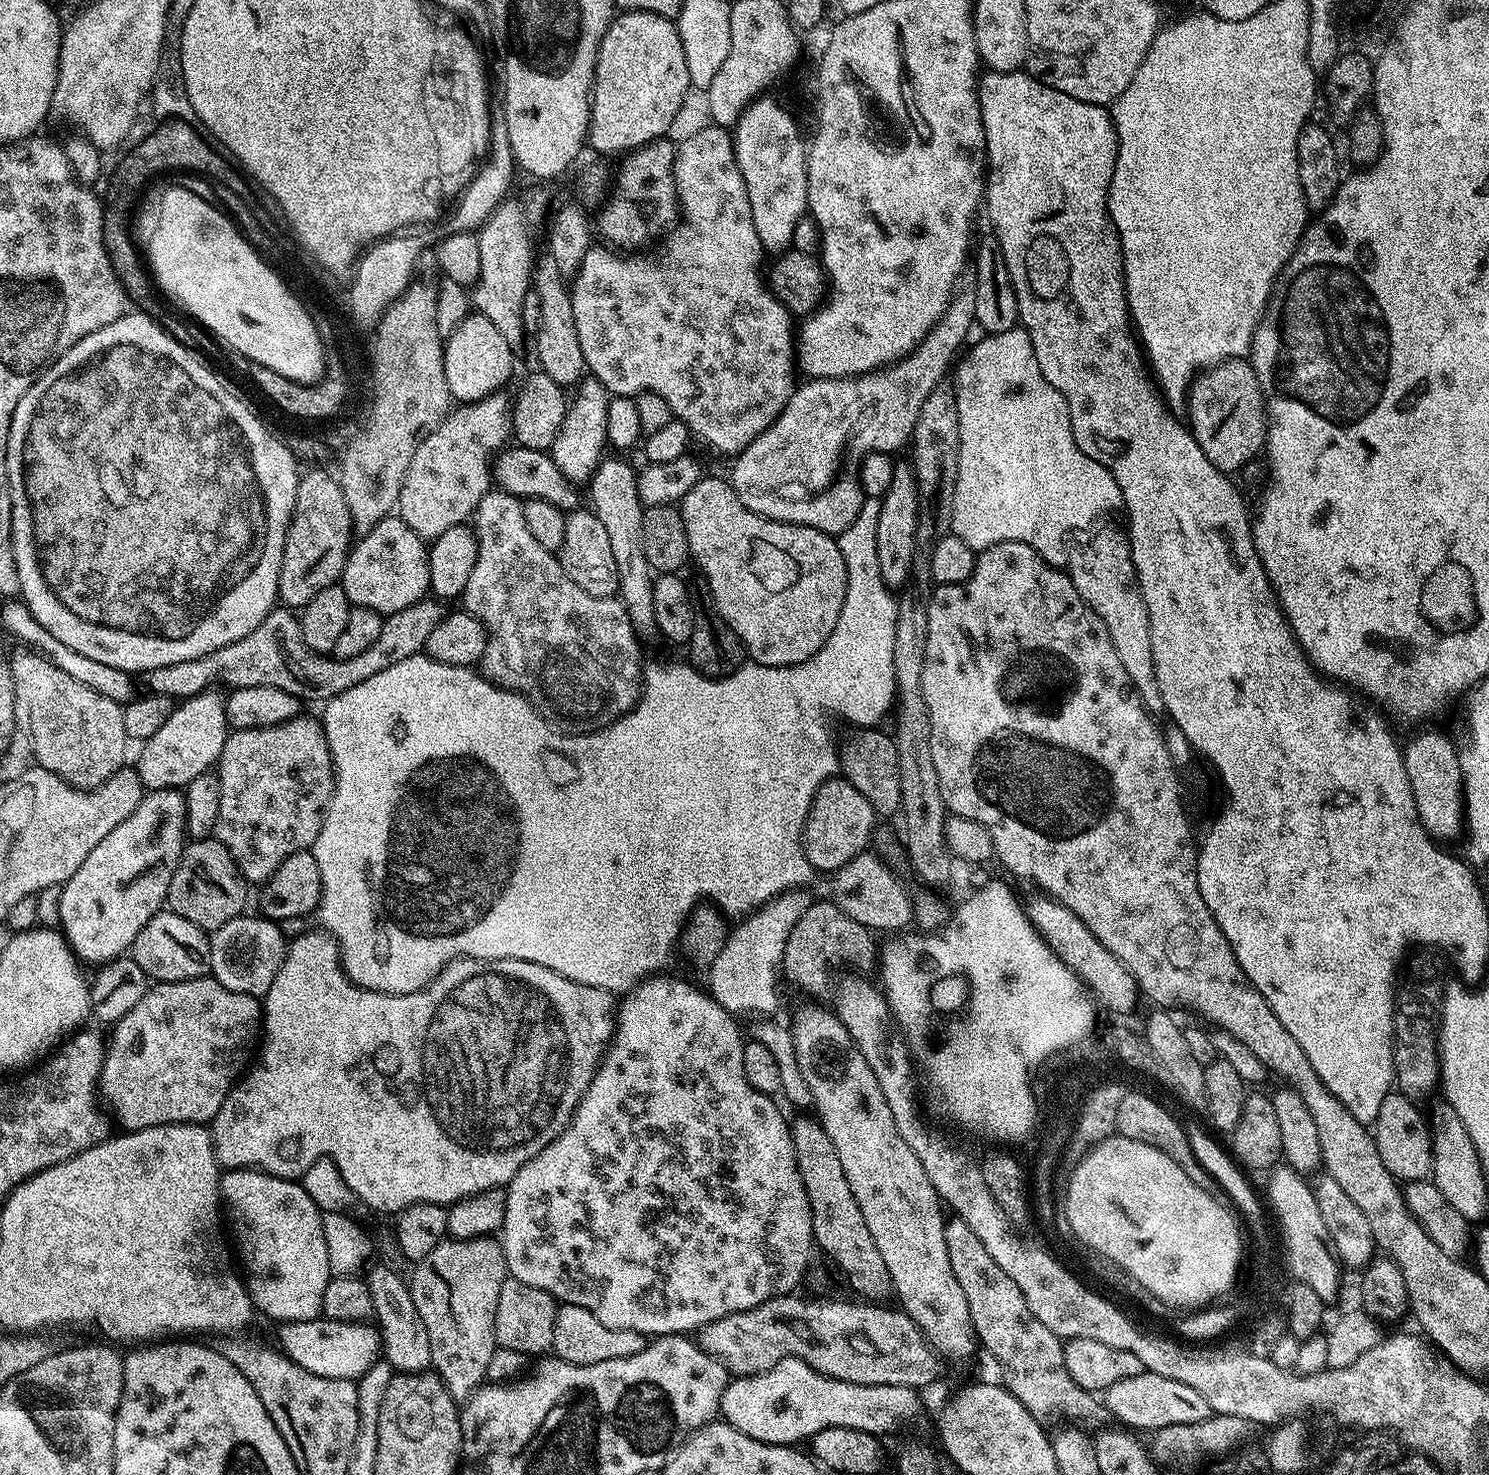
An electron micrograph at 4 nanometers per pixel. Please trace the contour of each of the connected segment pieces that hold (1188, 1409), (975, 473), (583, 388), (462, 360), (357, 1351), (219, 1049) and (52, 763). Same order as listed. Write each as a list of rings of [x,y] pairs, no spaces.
[[[1138,1371],[1130,1378],[1122,1378],[1114,1382],[1103,1393],[1102,1400],[1108,1403],[1108,1408],[1129,1429],[1148,1428],[1155,1430],[1162,1426],[1178,1426],[1190,1422],[1202,1422],[1213,1415],[1212,1407],[1193,1390],[1191,1386],[1185,1386],[1183,1382],[1174,1382],[1174,1378],[1162,1378],[1162,1374]]]
[[[1017,326],[1005,332],[984,334],[981,337],[981,340],[972,349],[969,347],[959,357],[959,360],[961,359],[960,365],[956,368],[956,380],[954,379],[956,401],[958,402],[958,438],[960,439],[960,445],[958,446],[956,485],[950,505],[951,535],[962,538],[962,542],[966,542],[974,550],[983,550],[998,542],[1022,542],[1033,548],[1047,564],[1063,565],[1066,560],[1064,535],[1071,528],[1084,527],[1095,516],[1102,515],[1110,508],[1119,509],[1123,505],[1124,499],[1118,490],[1118,482],[1114,482],[1114,478],[1108,473],[1107,468],[1104,468],[1098,462],[1094,462],[1094,458],[1082,454],[1082,450],[1074,442],[1074,434],[1070,426],[1070,410],[1066,398],[1062,398],[1062,394],[1058,394],[1058,390],[1054,390],[1054,386],[1050,386],[1050,382],[1046,382],[1042,370],[1038,370],[1038,358],[1034,358],[1034,346],[1030,342],[1027,330],[1023,326]]]
[[[591,374],[585,375],[575,392],[576,397],[573,400],[571,397],[564,414],[564,421],[560,423],[560,429],[552,439],[550,455],[561,475],[573,485],[578,486],[583,480],[584,483],[591,481],[592,475],[596,473],[596,467],[605,455],[606,406],[610,393],[602,386],[602,382],[598,382]]]
[[[479,314],[465,318],[462,326],[458,326],[458,330],[454,330],[454,334],[450,334],[444,342],[444,369],[453,401],[484,400],[488,396],[499,393],[503,389],[500,387],[512,376],[512,356],[514,356],[514,350],[506,342],[506,338],[502,338],[500,331],[490,322],[490,318]]]
[[[299,1320],[283,1325],[280,1336],[284,1339],[283,1351],[298,1366],[310,1370],[326,1378],[359,1381],[375,1368],[377,1360],[382,1356],[382,1339],[379,1331],[372,1328],[368,1322],[353,1322],[351,1320]]]
[[[211,974],[189,980],[156,982],[134,1010],[116,1021],[112,1031],[100,1084],[103,1095],[104,1092],[108,1095],[117,1114],[129,1124],[127,1127],[135,1130],[163,1124],[203,1125],[216,1117],[232,1085],[241,1079],[252,1047],[253,1052],[257,1047],[262,1032],[262,1004],[250,994],[228,990]]]
[[[26,650],[30,652],[12,652],[10,659],[12,661],[12,673],[14,674],[14,714],[16,715],[16,731],[28,743],[28,748],[32,751],[32,756],[37,765],[46,770],[50,770],[54,774],[62,777],[67,784],[72,784],[75,788],[96,788],[102,782],[106,782],[106,778],[114,775],[119,768],[125,767],[124,751],[130,747],[130,741],[126,730],[122,726],[122,714],[124,713],[121,705],[110,702],[110,698],[102,698],[102,694],[98,694],[98,690],[90,690],[90,686],[82,686],[82,682],[78,682],[75,678],[70,678],[70,674],[66,674],[66,670],[59,668],[53,660],[41,654],[36,650]]]

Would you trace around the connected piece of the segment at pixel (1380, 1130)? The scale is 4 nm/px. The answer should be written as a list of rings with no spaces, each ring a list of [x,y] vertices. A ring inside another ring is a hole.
[[[1389,1090],[1386,1098],[1382,1098],[1382,1106],[1378,1106],[1378,1114],[1374,1125],[1374,1139],[1378,1146],[1378,1154],[1386,1170],[1397,1182],[1427,1180],[1432,1171],[1432,1142],[1430,1128],[1424,1125],[1420,1114],[1421,1105],[1409,1096],[1403,1096],[1398,1090]]]

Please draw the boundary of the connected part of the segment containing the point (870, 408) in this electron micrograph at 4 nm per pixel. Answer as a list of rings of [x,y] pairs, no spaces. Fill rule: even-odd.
[[[968,278],[958,284],[924,339],[903,358],[879,370],[853,376],[808,378],[797,387],[779,418],[735,457],[736,465],[732,468],[730,483],[747,508],[771,520],[810,526],[833,538],[839,537],[846,526],[854,522],[866,499],[864,491],[860,489],[861,458],[868,452],[895,453],[895,448],[903,444],[905,447],[911,441],[912,427],[918,418],[918,410],[922,410],[922,402],[926,402],[926,394],[930,394],[930,390],[941,383],[948,361],[965,347],[964,339],[976,324],[975,279]]]

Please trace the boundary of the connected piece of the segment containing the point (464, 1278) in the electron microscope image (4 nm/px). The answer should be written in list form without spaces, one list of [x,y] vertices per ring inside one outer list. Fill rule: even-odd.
[[[491,1235],[471,1236],[467,1240],[445,1238],[426,1258],[415,1261],[408,1280],[414,1310],[426,1326],[430,1342],[431,1367],[443,1380],[448,1393],[463,1401],[488,1376],[488,1363],[498,1347],[494,1334],[494,1314],[502,1282],[509,1279],[504,1246]]]

